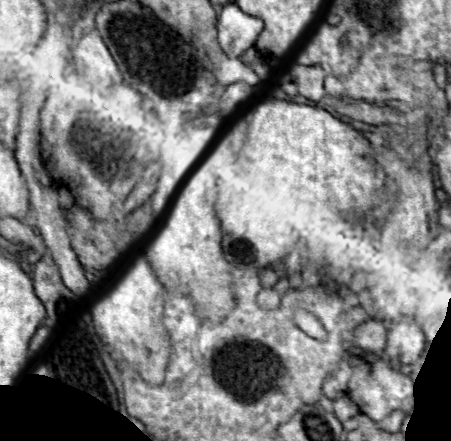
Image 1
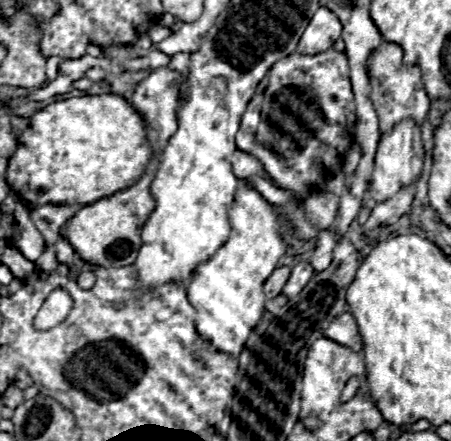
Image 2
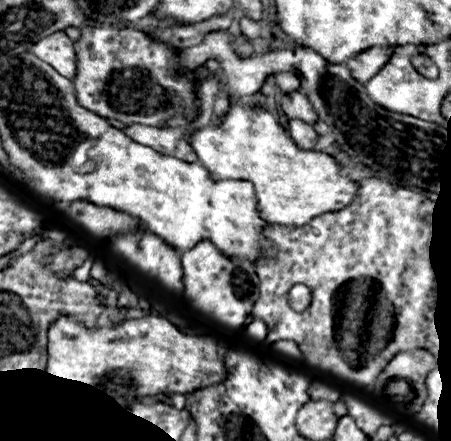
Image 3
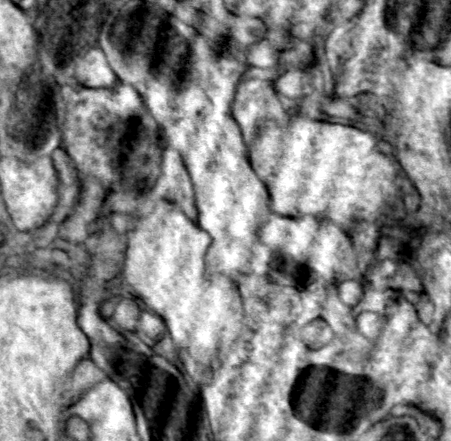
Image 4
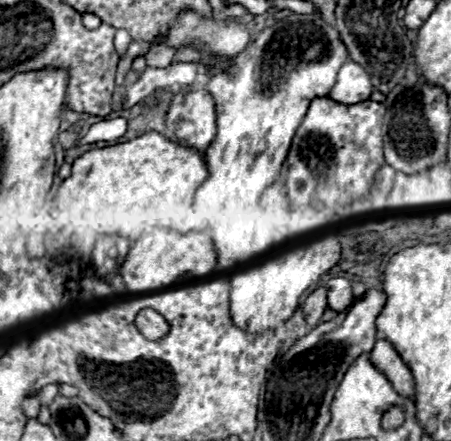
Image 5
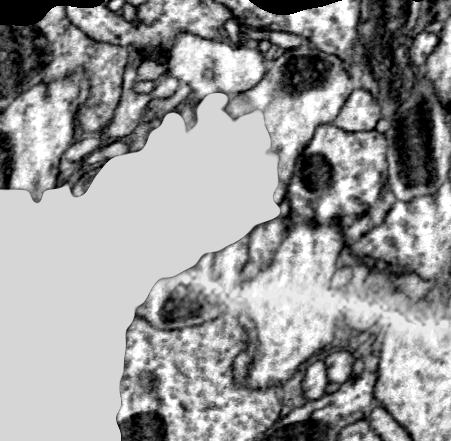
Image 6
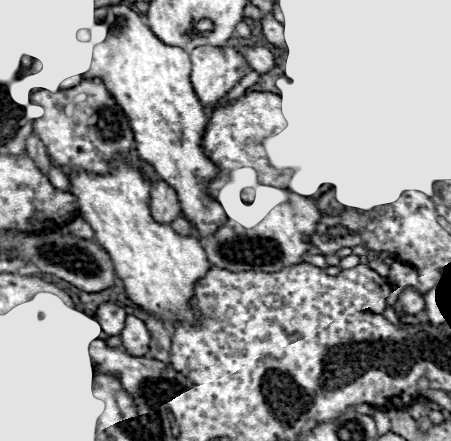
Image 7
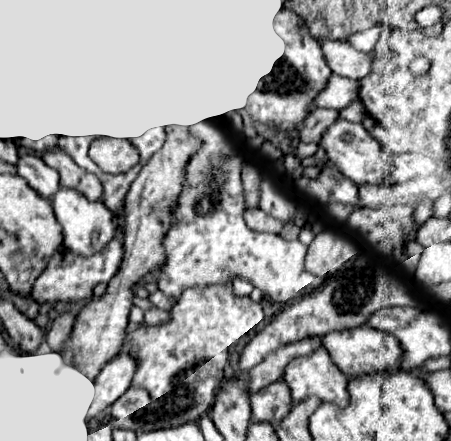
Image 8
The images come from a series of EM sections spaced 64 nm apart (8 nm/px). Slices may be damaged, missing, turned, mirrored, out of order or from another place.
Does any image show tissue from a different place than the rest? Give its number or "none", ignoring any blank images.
8

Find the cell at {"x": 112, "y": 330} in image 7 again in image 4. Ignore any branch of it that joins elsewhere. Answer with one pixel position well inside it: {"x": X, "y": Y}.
{"x": 126, "y": 314}

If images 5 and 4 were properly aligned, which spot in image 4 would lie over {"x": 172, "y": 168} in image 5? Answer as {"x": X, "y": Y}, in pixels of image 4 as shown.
{"x": 272, "y": 144}

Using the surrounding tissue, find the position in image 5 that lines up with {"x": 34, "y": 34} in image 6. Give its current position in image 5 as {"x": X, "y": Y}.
{"x": 27, "y": 10}

